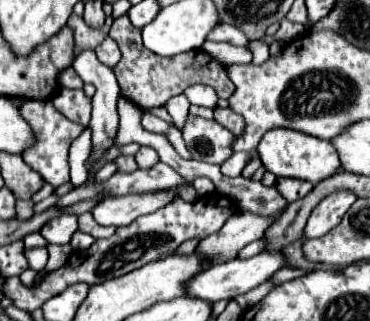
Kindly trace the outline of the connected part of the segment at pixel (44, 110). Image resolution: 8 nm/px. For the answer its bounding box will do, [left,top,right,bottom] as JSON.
[20,102,84,188]

